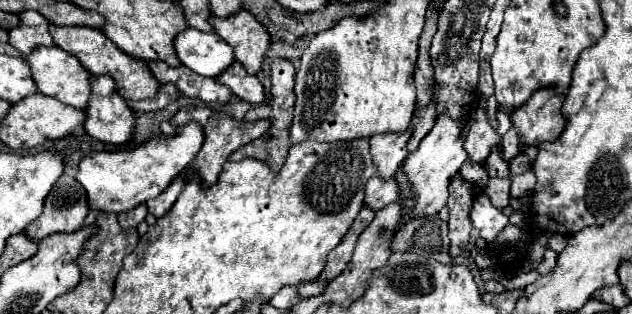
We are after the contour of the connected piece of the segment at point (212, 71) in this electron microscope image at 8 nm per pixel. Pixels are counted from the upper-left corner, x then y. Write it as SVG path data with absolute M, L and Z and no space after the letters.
M192 27L174 39L174 47L182 65L204 77L220 77L236 61L230 45L220 35L202 33Z

